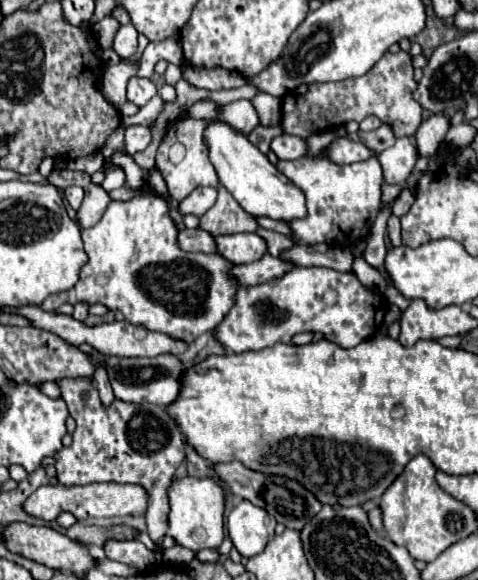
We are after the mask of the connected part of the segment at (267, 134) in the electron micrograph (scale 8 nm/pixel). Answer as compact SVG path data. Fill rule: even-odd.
M256 127L256 131L252 131L250 135L248 135L248 141L252 143L252 145L256 145L262 153L268 153L270 151L270 141L274 139L274 137L280 137L284 131L282 131L282 127Z

